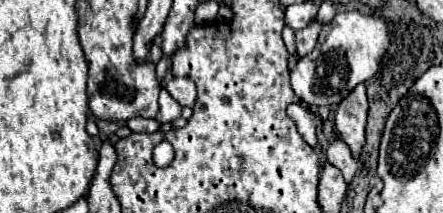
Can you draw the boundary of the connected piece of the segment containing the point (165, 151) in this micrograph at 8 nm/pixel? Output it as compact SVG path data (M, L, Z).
M163 141L156 146L153 152L153 161L158 167L168 166L174 159L174 150L170 143Z

